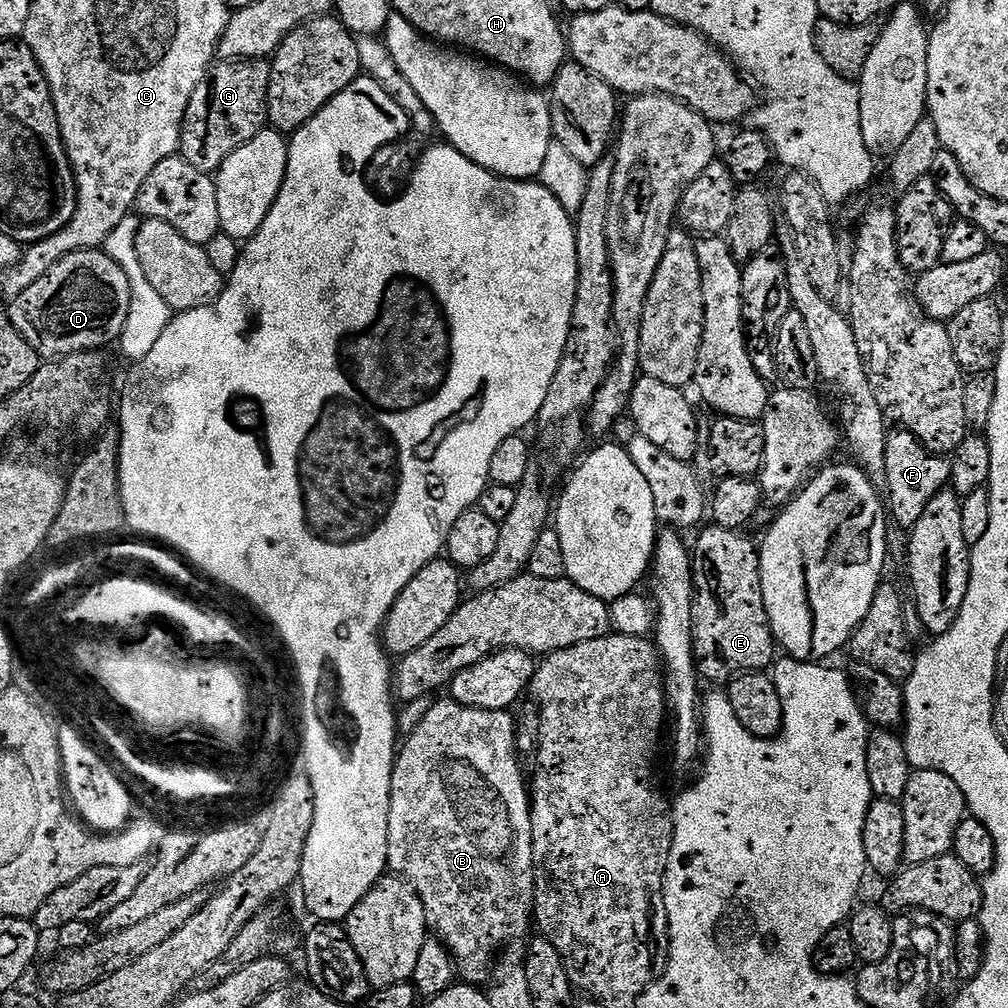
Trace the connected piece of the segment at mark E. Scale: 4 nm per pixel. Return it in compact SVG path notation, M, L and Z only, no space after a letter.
M709 526L691 549L692 653L705 681L727 682L745 672L764 672L778 656L760 585L757 541L735 528Z

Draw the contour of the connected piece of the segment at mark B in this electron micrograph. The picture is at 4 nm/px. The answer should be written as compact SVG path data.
M445 698L445 700L436 700L433 703L431 710L426 714L426 718L422 718L422 722L418 722L418 726L413 732L407 733L405 742L403 741L402 747L399 749L396 763L392 766L392 789L390 790L390 814L388 815L388 868L393 873L399 874L416 889L418 895L420 895L420 901L424 907L424 912L428 916L428 923L431 931L435 933L437 937L448 947L449 952L452 954L452 959L456 961L456 966L459 975L463 977L467 983L473 986L484 986L489 983L490 973L494 968L494 961L497 959L498 952L495 952L495 948L503 949L509 942L520 942L524 935L528 932L528 927L533 927L534 924L534 901L536 899L536 874L534 871L534 865L532 862L532 805L530 803L530 788L526 783L524 784L524 772L520 769L521 757L518 755L518 749L516 746L516 737L518 735L518 724L514 719L512 721L511 711L505 710L503 712L495 712L494 710L482 710L481 708L467 708L464 704L458 704L451 698Z

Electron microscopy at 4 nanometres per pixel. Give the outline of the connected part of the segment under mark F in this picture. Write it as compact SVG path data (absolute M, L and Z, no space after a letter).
M900 426L895 430L889 431L886 442L886 508L899 527L910 530L932 499L949 487L952 462L947 455L931 452L907 428Z

